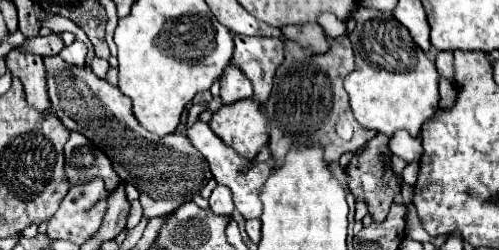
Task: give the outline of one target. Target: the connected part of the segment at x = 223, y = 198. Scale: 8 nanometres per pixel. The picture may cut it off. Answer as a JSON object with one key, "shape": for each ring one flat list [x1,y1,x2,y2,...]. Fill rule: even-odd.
{"shape":[[217,185,209,197,209,207,217,215,231,215,235,205,231,199,231,191,225,185]]}

